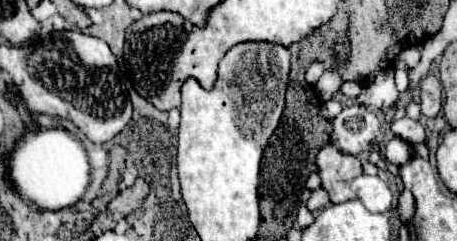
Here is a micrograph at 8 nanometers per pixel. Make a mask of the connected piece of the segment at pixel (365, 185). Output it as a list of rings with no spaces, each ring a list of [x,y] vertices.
[[[361,175],[351,183],[351,189],[371,213],[387,213],[391,209],[393,195],[387,183],[383,183],[379,177]]]

